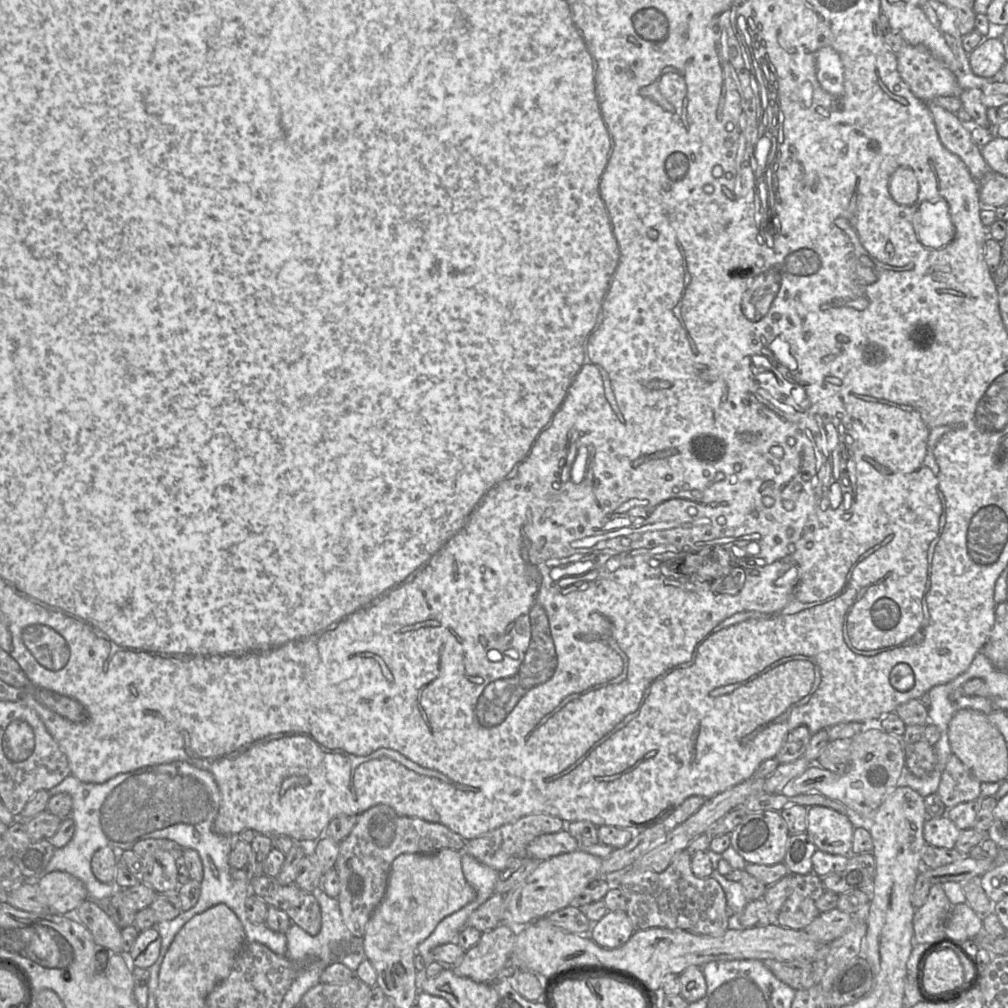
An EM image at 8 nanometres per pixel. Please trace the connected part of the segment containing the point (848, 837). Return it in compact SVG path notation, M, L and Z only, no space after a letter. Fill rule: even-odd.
M811 806L807 811L807 829L818 850L849 856L855 826L844 814L824 806Z

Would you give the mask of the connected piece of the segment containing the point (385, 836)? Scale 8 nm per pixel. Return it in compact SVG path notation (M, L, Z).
M384 804L358 815L352 831L340 842L334 866L340 882L337 899L347 929L357 938L364 936L366 924L386 892L392 862L400 854L431 854L447 848L464 851L465 843L465 839L443 824L398 815Z

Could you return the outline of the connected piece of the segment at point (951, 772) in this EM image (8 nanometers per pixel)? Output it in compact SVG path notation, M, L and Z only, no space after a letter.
M952 753L941 774L937 794L947 809L950 809L959 803L979 798L981 796L980 783Z

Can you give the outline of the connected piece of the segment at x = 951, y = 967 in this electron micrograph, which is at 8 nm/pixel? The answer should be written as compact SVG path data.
M951 949L932 952L921 970L923 988L930 994L941 994L952 990L964 981L961 960Z

